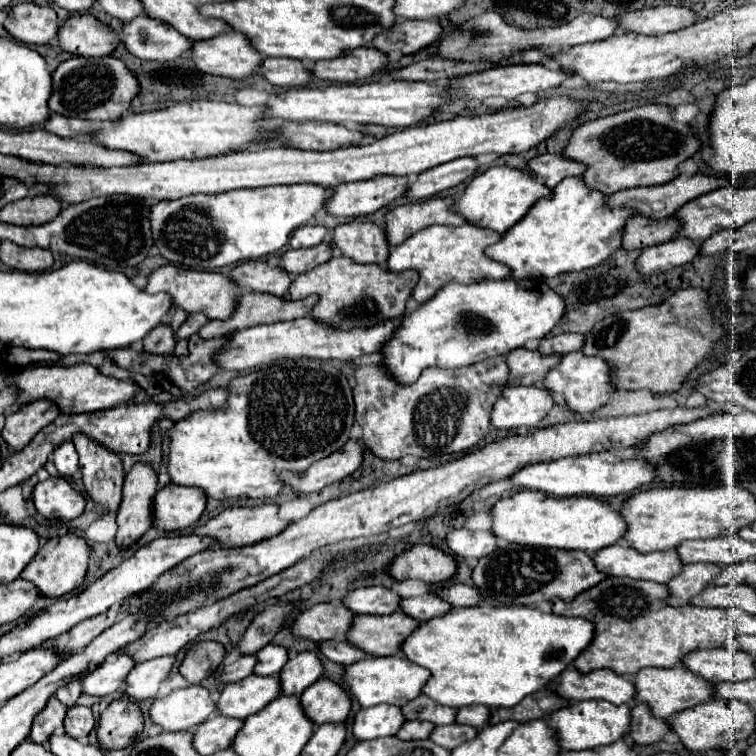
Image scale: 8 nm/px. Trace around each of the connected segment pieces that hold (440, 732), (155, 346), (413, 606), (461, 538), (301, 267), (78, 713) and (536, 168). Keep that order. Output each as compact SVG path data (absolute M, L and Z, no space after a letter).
M450 724L450 726L436 726L434 732L430 734L430 740L442 748L456 748L458 744L472 740L476 736L476 728L464 726L464 724Z
M160 324L144 338L144 350L152 354L173 354L175 343L170 324Z
M424 594L424 596L414 596L414 598L402 598L400 600L400 610L418 620L418 622L424 622L424 620L430 620L434 616L440 616L440 614L446 614L452 606L448 602L444 602L438 594Z
M460 528L448 532L446 544L460 558L482 558L496 548L496 538L492 532L470 532Z
M324 240L322 244L314 248L298 248L298 250L288 250L282 256L280 266L290 272L290 274L302 274L312 268L316 268L322 262L328 262L334 256L334 246L330 240Z
M72 706L64 718L64 730L72 738L84 738L94 728L92 710L88 706Z
M562 154L536 156L528 166L528 170L550 188L554 188L560 180L564 180L568 176L582 176L586 172L586 168L588 168L586 164L574 162Z

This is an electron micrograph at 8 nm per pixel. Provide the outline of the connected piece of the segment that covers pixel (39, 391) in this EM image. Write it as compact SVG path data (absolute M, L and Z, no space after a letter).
M74 364L74 366L36 366L24 368L16 372L10 384L20 388L20 402L28 404L36 398L48 398L58 404L58 408L66 414L80 414L80 412L96 412L106 410L124 402L132 402L134 396L142 390L134 380L118 380L112 376L104 376L92 364Z

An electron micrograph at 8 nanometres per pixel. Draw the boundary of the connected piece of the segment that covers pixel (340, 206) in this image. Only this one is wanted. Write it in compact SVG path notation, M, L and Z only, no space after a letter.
M374 176L362 182L344 182L334 188L326 210L334 216L368 216L404 196L406 190L406 176Z

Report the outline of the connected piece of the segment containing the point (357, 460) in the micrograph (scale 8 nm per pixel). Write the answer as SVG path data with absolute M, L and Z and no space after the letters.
M348 440L348 444L338 452L332 452L330 456L314 462L308 468L308 474L304 472L300 476L292 476L290 472L286 472L282 480L296 492L320 492L324 486L340 482L352 472L356 472L362 466L362 460L364 460L362 444L358 440Z

